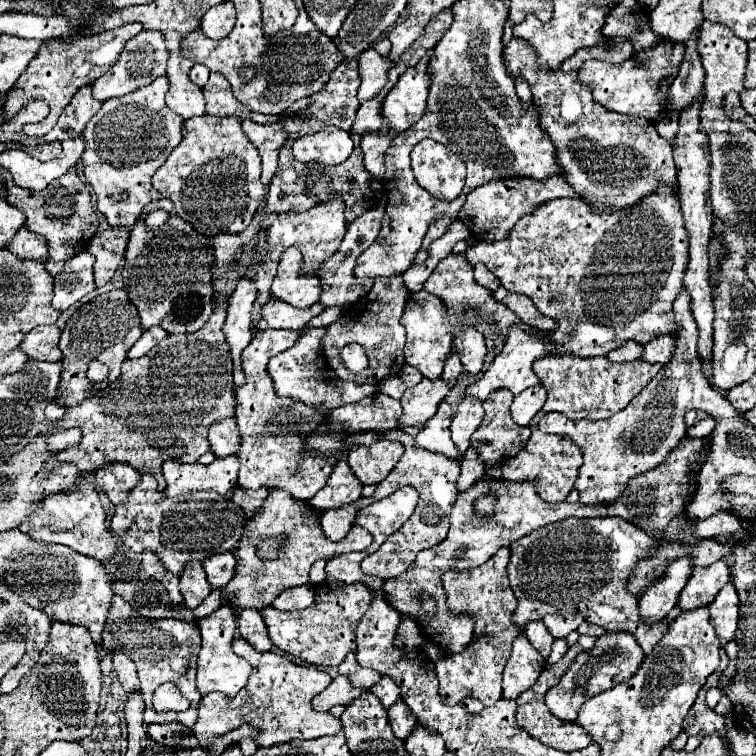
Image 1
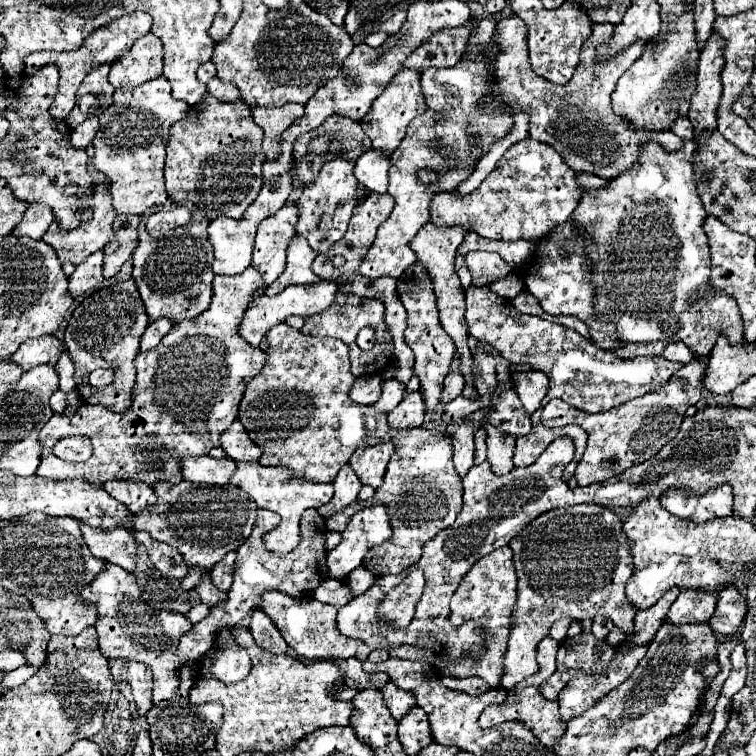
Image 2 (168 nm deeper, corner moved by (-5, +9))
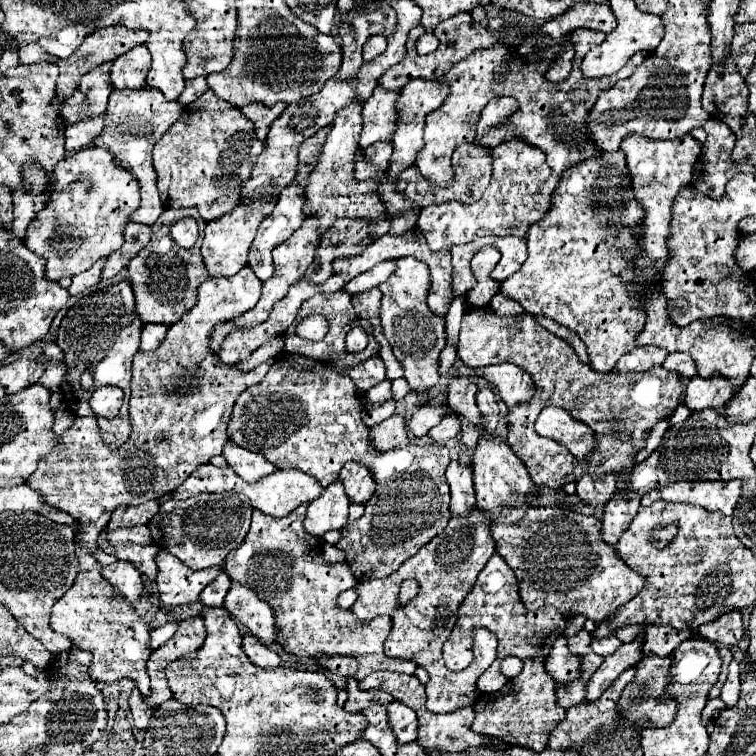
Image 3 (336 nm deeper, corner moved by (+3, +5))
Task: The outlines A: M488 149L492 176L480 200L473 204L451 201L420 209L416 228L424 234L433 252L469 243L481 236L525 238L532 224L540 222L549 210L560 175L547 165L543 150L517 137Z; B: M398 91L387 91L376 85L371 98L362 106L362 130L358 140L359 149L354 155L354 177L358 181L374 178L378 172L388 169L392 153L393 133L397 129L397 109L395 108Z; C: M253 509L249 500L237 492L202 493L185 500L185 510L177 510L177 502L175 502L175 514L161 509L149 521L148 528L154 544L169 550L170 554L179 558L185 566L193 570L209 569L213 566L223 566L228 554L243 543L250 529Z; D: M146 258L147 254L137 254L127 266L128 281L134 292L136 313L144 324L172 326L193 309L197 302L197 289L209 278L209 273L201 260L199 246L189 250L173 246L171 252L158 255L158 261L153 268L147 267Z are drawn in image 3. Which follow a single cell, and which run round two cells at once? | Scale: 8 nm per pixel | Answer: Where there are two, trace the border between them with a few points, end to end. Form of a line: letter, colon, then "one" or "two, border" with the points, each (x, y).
A: one
B: two, border (391, 141), (381, 140), (366, 147), (360, 147)
C: one
D: one

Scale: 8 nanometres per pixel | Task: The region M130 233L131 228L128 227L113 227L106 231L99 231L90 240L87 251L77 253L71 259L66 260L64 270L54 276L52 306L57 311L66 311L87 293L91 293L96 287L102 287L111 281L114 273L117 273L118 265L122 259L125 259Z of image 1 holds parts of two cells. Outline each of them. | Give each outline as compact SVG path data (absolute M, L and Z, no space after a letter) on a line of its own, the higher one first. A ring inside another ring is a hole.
M113 227L95 233L88 252L95 258L93 277L96 287L106 285L117 273L118 265L125 259L125 251L130 238L131 228Z
M88 250L77 253L65 261L64 270L54 276L52 306L57 311L66 311L87 293L96 289L93 277L94 264L95 258Z

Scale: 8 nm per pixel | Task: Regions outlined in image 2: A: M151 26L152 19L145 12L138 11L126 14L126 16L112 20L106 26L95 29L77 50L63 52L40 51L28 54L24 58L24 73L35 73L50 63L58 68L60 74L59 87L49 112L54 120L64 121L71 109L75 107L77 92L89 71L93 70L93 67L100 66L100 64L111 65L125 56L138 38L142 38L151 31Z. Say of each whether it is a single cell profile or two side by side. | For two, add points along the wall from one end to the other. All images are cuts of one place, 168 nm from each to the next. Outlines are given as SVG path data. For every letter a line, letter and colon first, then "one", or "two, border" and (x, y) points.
A: one

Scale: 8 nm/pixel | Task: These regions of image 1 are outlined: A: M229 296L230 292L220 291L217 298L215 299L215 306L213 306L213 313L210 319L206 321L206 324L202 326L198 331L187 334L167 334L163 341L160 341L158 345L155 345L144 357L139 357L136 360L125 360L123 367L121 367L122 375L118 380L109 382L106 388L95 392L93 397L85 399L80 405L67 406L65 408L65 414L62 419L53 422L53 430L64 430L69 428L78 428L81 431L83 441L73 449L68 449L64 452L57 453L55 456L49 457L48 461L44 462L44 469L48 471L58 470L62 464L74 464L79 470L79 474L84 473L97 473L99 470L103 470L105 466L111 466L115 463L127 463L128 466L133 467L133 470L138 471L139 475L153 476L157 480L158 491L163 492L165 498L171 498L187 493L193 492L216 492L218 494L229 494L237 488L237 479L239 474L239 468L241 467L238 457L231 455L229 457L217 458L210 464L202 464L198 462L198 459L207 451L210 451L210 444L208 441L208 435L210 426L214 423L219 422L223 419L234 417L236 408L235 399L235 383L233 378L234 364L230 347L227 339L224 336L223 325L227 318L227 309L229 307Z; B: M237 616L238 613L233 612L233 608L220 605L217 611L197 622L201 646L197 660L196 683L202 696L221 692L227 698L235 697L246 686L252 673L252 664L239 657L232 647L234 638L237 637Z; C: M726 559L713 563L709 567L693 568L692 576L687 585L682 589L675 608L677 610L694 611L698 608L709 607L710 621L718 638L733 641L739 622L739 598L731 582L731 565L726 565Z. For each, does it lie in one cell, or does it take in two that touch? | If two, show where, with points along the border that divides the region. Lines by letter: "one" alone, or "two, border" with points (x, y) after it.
A: two, border (197, 462), (184, 463), (167, 459), (161, 466), (165, 481), (163, 492)
B: one
C: two, border (731, 582), (728, 582), (715, 595), (709, 606)

